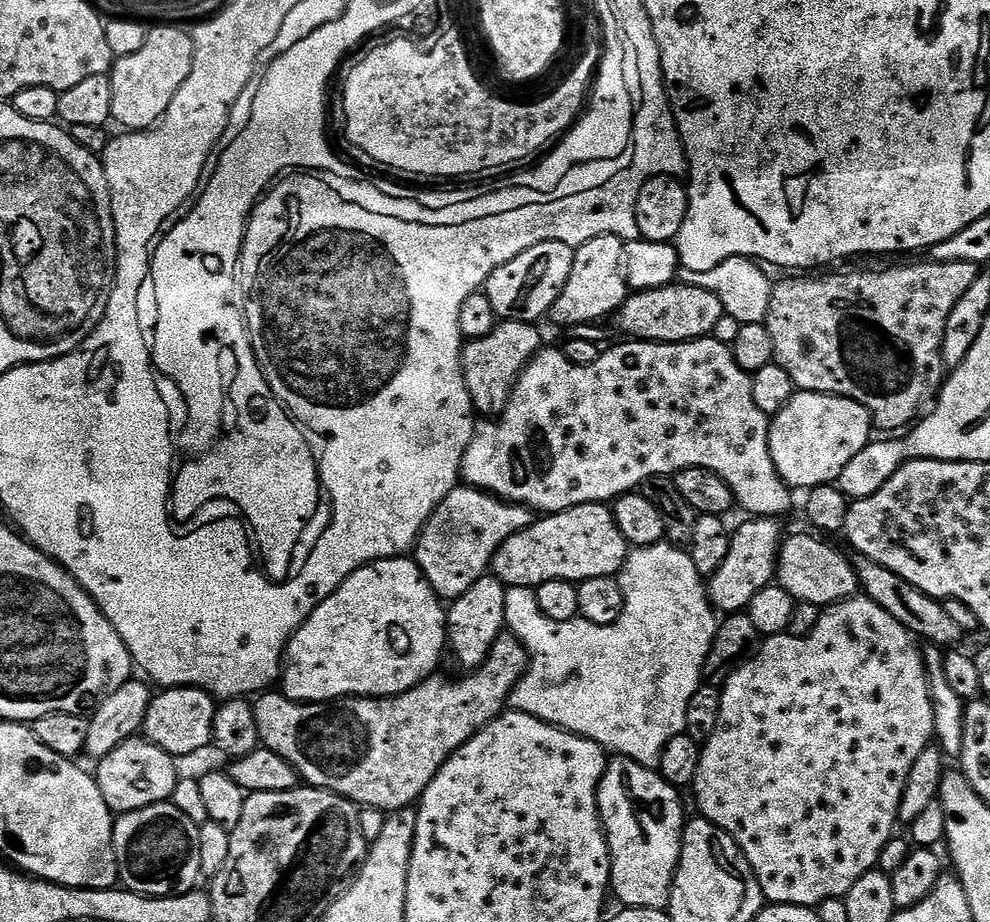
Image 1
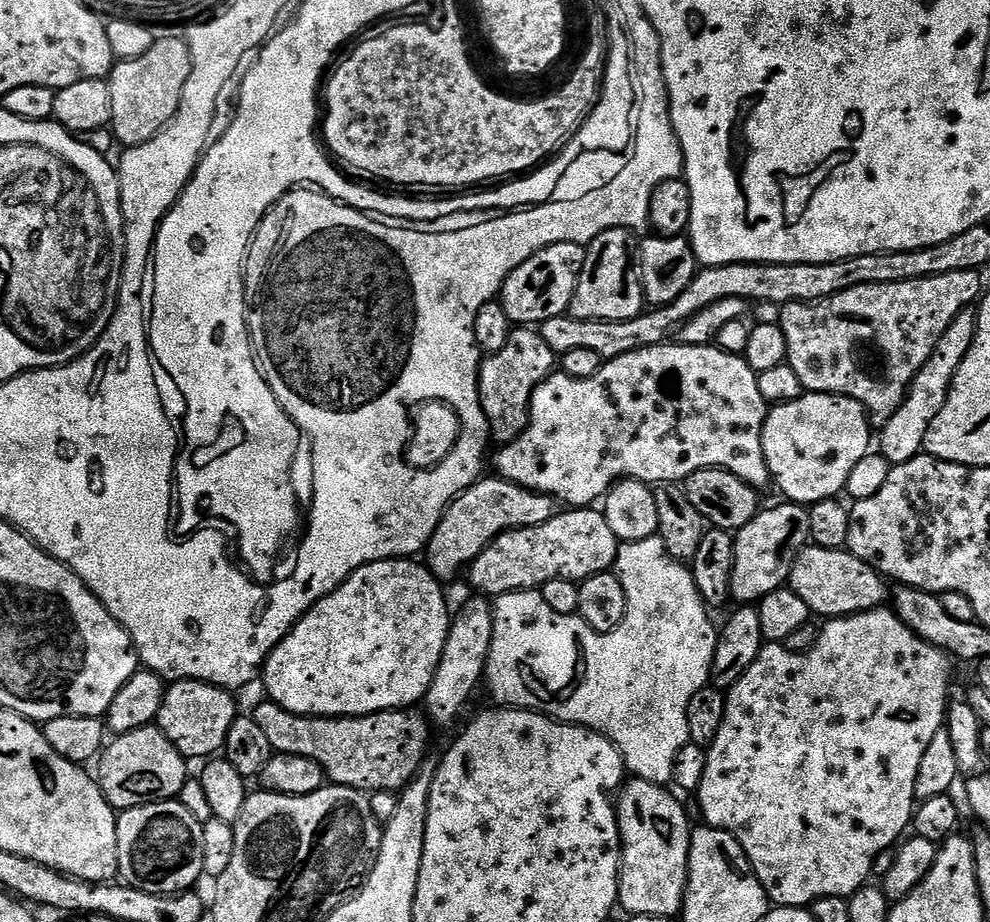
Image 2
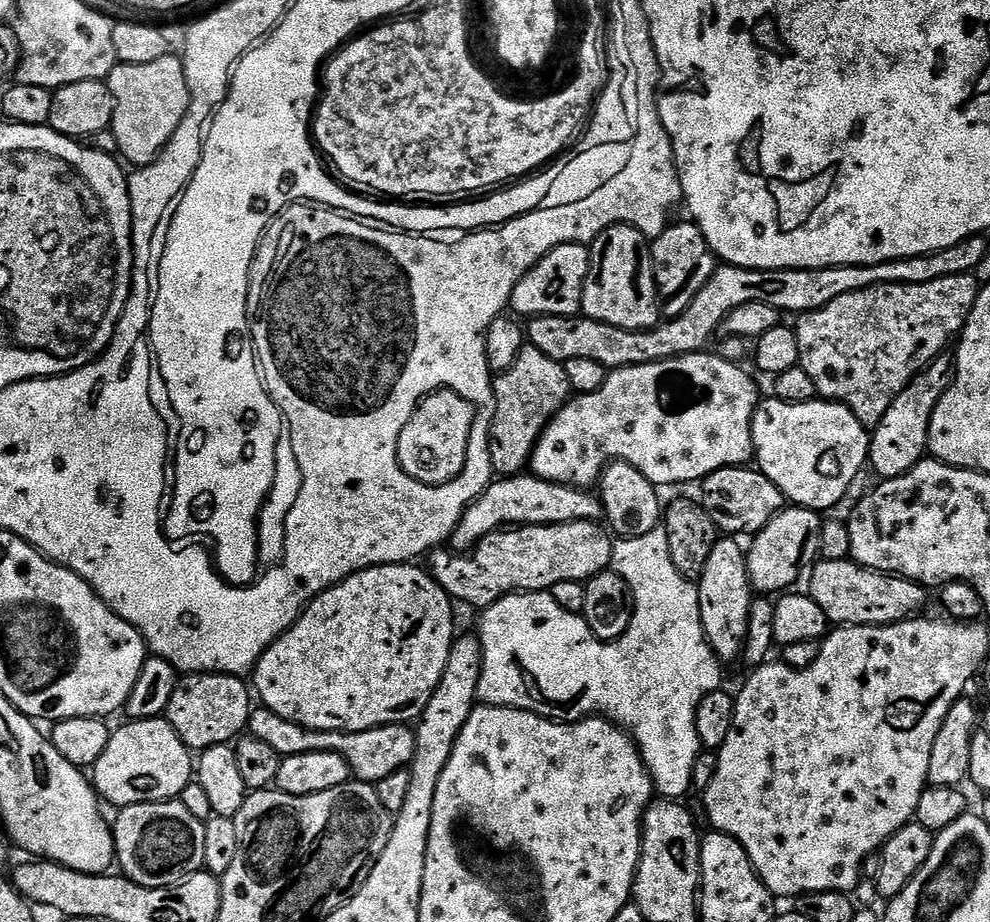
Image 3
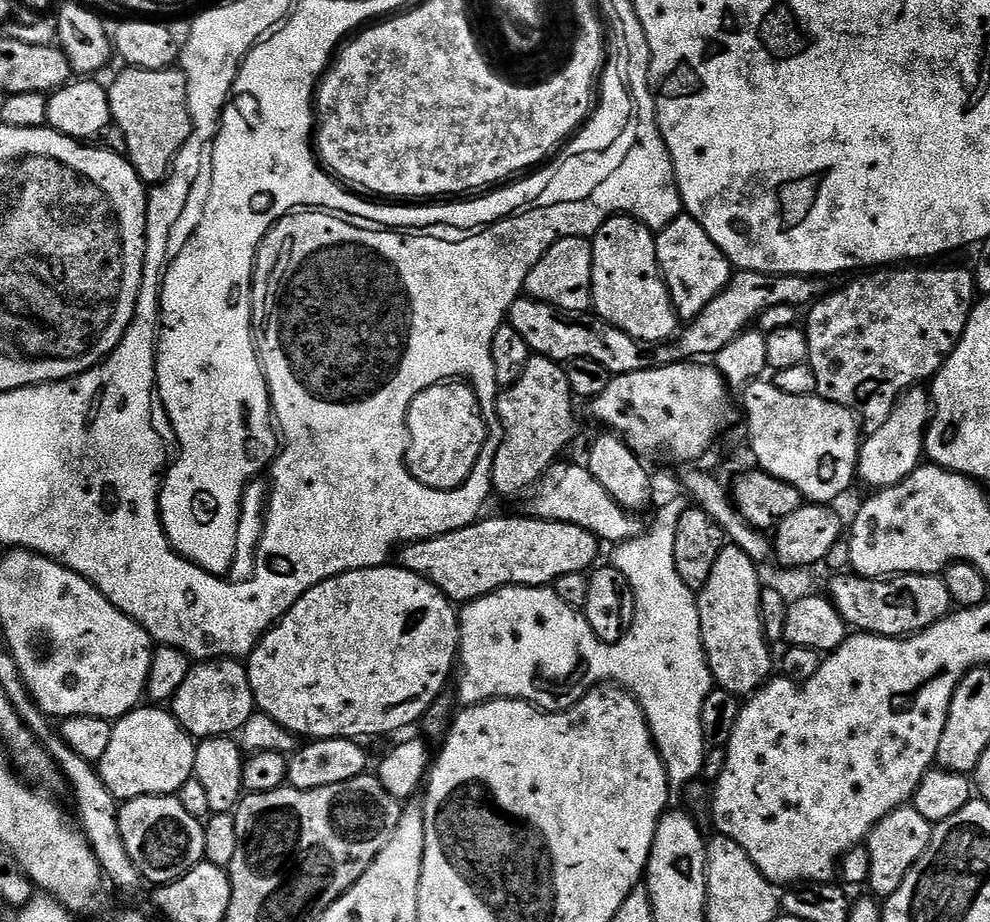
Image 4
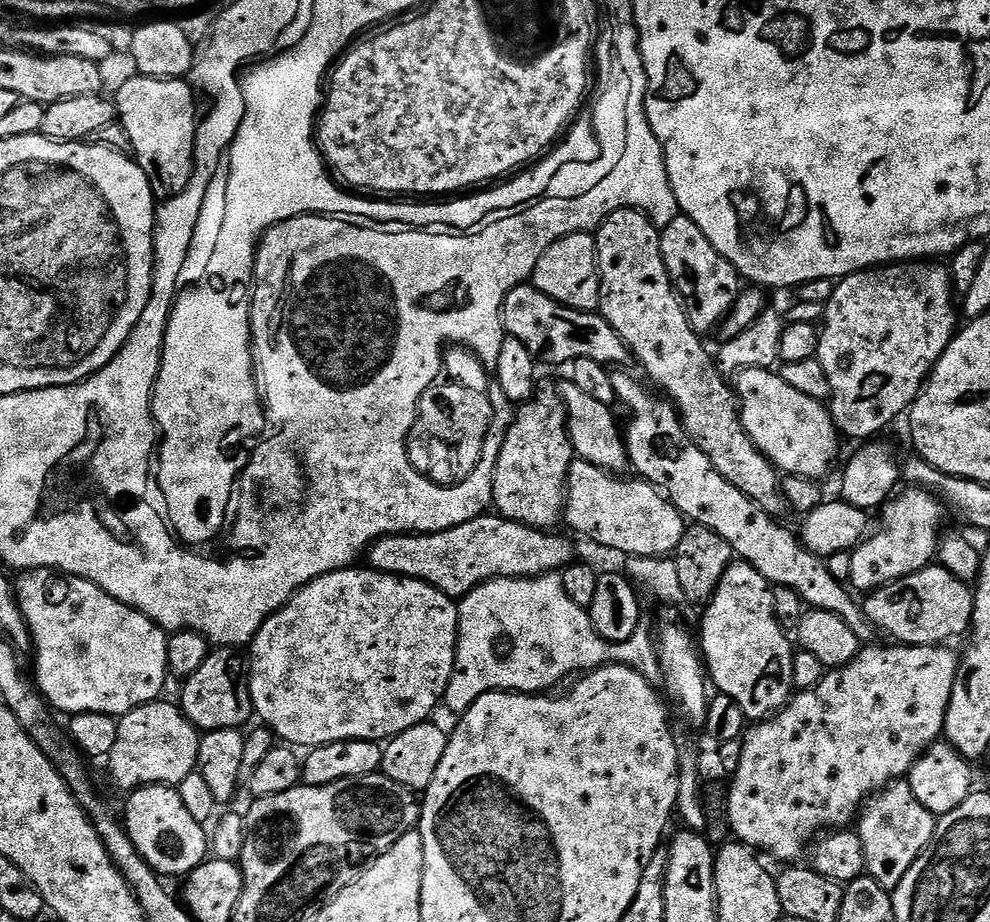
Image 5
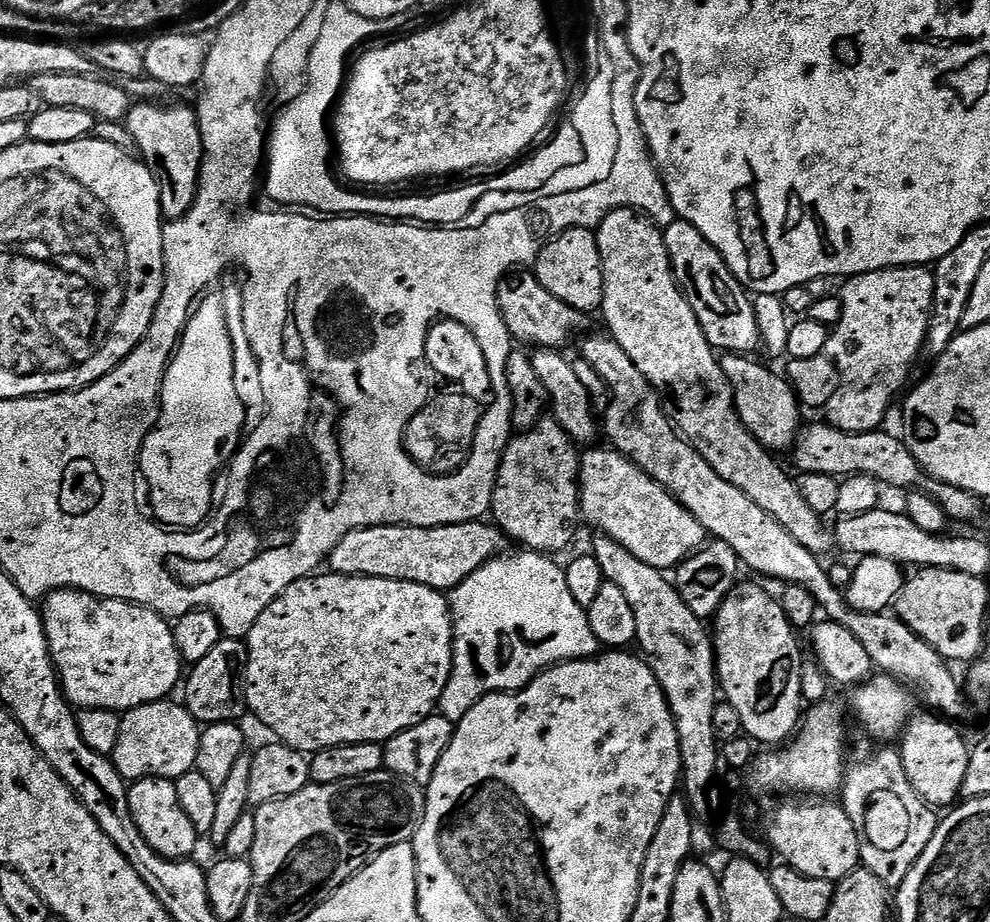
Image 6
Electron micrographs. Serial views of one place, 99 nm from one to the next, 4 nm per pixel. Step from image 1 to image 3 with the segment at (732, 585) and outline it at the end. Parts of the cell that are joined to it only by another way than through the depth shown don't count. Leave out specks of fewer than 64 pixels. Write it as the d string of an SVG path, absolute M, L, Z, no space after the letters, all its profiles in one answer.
M785 506L777 516L770 518L770 522L766 522L766 526L763 530L751 537L750 543L746 548L748 577L750 578L753 589L760 594L780 594L785 590L791 589L793 585L795 585L792 583L794 583L800 575L803 577L806 569L815 564L820 555L819 544L821 525L821 513L813 512L811 508Z

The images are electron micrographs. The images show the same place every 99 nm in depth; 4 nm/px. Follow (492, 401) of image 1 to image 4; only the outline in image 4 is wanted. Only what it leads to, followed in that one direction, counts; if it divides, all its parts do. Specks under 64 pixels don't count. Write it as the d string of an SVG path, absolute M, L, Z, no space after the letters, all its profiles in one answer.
M535 354L526 362L522 378L501 391L496 409L504 435L499 437L492 467L492 486L497 497L516 496L535 489L548 469L563 457L560 455L564 447L576 432L572 402L574 395L564 364Z

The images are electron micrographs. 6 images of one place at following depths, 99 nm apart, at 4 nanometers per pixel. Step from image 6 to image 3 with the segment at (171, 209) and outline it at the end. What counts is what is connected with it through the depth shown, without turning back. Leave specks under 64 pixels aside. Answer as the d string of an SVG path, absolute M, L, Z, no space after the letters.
M169 54L141 64L117 63L106 81L114 98L111 132L118 142L118 153L132 166L143 166L160 155L174 138L190 106L190 90L179 55Z

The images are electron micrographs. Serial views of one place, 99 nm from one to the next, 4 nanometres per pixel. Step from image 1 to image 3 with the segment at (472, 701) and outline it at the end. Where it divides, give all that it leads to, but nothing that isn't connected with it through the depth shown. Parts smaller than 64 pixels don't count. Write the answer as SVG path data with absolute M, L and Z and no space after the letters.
M256 706L248 720L247 731L262 738L280 757L293 756L303 752L337 752L346 758L353 777L366 784L376 784L386 774L392 774L411 765L414 758L414 731L408 724L387 724L361 732L312 732L309 728L298 726L270 709Z

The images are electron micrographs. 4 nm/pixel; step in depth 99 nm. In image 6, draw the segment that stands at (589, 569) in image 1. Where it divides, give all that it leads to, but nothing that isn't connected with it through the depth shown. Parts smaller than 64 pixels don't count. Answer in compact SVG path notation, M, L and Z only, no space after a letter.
M495 523L443 524L437 528L410 528L387 524L348 532L328 556L327 567L337 576L373 576L405 580L447 593L505 551L506 537Z

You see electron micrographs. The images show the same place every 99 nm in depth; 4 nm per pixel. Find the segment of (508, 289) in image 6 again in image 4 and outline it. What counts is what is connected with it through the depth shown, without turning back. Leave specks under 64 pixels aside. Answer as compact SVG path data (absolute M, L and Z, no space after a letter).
M521 294L510 306L506 323L518 330L533 354L550 357L563 364L572 359L592 359L604 366L612 376L630 374L646 367L645 345L595 314L563 312L546 302L538 302L527 294Z

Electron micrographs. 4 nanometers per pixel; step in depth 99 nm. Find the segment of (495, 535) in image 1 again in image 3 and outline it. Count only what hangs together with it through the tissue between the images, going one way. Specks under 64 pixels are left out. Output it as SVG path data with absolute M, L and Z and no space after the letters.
M531 474L506 476L493 479L487 490L466 509L452 532L450 544L457 553L463 554L475 548L479 540L505 526L565 524L575 520L599 521L601 516L599 495L591 491L573 488L571 484L550 482Z

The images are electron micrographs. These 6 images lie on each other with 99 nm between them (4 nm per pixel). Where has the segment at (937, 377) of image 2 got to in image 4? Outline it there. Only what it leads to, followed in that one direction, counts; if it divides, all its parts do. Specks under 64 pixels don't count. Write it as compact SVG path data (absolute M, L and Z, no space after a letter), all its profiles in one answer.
M923 385L909 388L899 397L886 422L878 430L869 433L860 445L859 462L856 464L860 482L874 490L889 488L904 481L920 466L931 409L931 395Z

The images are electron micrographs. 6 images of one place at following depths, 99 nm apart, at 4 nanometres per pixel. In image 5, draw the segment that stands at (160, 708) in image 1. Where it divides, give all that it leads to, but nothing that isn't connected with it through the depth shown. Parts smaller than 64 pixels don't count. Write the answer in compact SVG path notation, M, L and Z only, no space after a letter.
M217 647L209 651L206 662L194 670L187 680L183 681L178 699L178 707L190 723L201 733L227 728L243 729L248 719L253 719L254 709L248 677L246 675L246 660L234 648Z

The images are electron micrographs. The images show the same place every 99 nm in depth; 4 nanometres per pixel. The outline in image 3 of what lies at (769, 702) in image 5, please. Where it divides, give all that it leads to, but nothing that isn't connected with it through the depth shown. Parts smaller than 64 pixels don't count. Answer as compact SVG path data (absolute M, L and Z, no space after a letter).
M717 538L714 550L702 570L698 581L700 589L700 613L702 630L721 662L741 659L746 638L746 626L750 618L750 606L754 599L754 589L748 577L746 548L739 539Z

